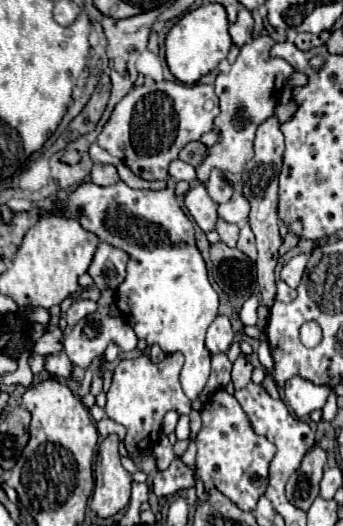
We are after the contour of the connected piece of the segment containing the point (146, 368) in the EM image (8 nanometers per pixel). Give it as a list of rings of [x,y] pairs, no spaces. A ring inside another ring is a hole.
[[[147,353],[135,359],[123,359],[117,363],[111,379],[111,387],[107,391],[107,415],[121,423],[127,429],[125,449],[127,451],[143,451],[157,443],[161,421],[167,411],[177,411],[181,415],[191,413],[191,399],[183,393],[179,385],[179,371],[183,367],[183,355],[175,353],[165,357],[161,363],[151,363]]]

